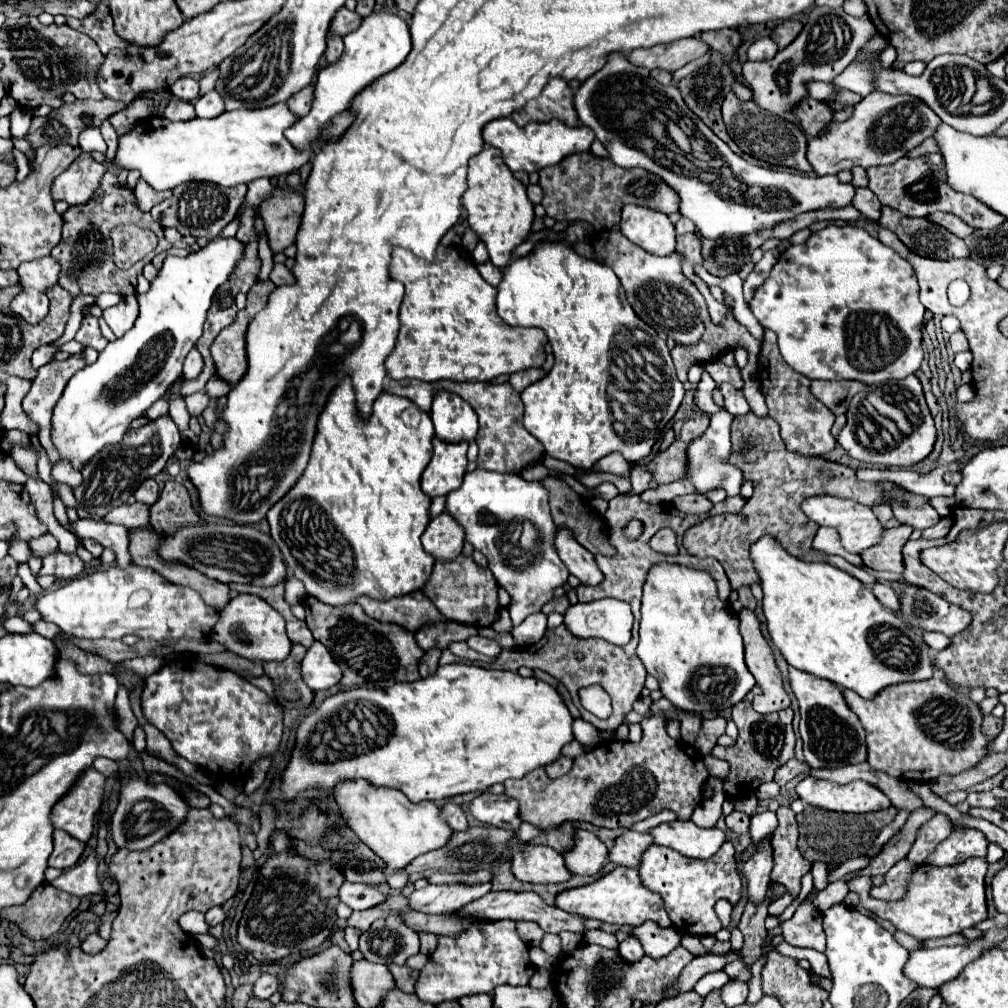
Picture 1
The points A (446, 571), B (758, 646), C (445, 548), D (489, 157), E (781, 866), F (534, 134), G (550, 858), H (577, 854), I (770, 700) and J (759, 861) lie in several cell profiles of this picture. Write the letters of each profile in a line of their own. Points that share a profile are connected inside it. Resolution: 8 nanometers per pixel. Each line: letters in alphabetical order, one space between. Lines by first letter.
A
B I
C
D
E
F
G
H
J

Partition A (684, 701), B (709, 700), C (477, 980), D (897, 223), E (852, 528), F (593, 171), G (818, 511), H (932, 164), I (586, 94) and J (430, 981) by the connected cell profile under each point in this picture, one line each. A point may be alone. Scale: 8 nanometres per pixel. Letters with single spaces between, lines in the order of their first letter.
A B
C J
D
E G
F
H
I

